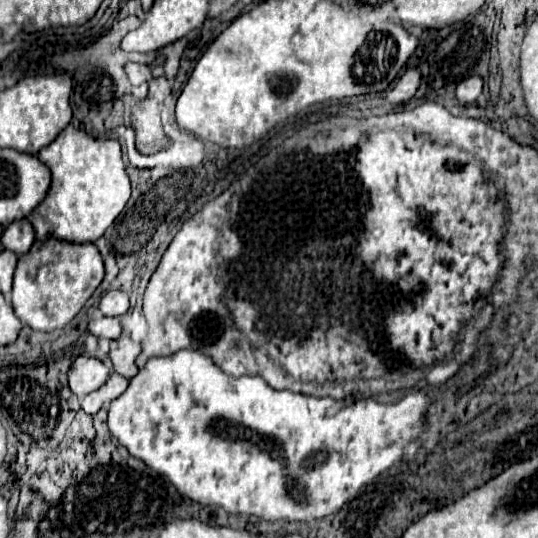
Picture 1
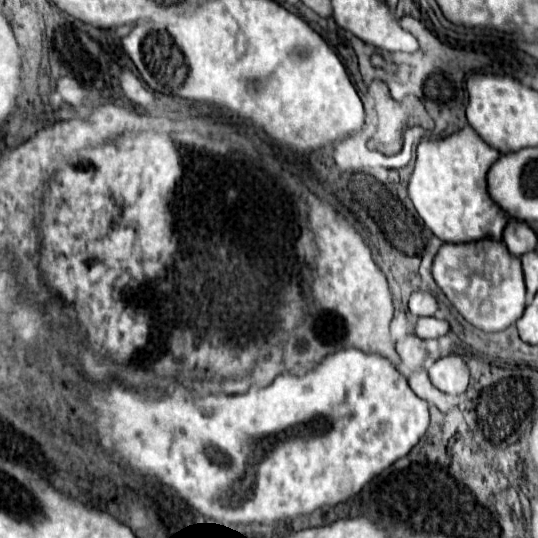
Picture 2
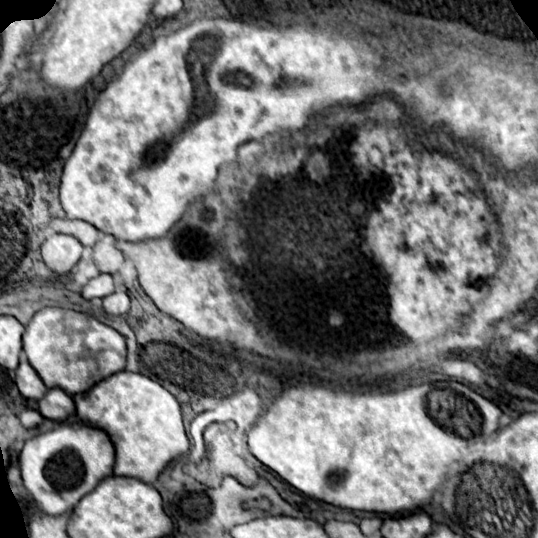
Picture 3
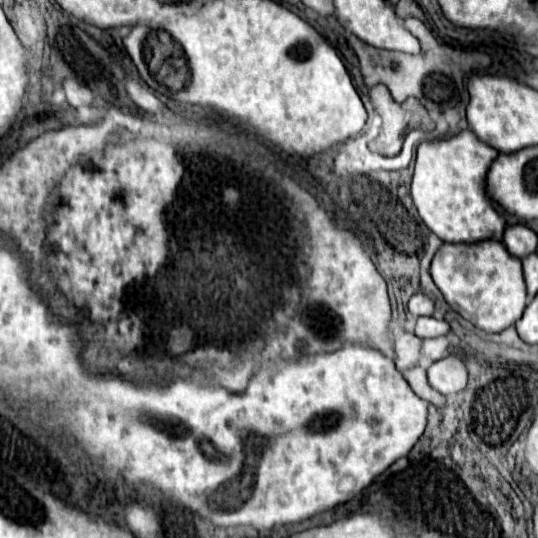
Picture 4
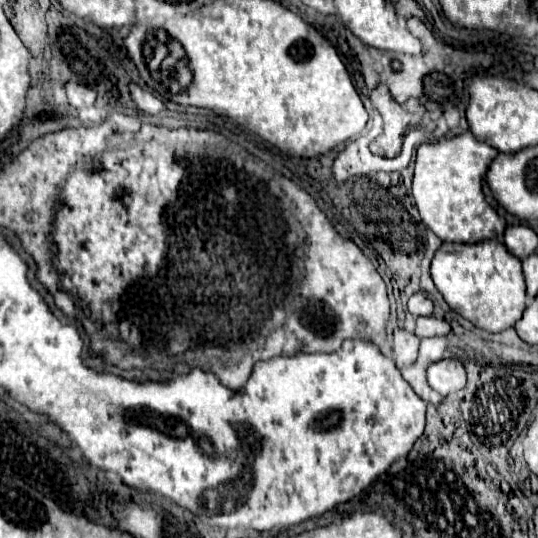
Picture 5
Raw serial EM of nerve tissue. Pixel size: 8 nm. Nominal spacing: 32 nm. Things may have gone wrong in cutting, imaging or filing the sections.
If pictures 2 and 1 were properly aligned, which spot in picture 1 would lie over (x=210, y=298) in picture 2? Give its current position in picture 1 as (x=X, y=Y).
(x=327, y=298)

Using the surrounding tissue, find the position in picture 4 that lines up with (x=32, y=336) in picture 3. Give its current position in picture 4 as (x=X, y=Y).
(x=511, y=312)

